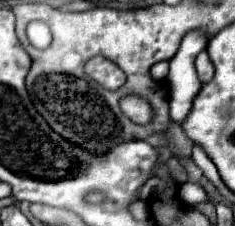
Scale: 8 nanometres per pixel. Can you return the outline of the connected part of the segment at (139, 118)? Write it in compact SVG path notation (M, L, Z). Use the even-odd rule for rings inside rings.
M137 94L123 96L119 106L125 116L129 116L135 124L145 125L152 119L153 112L149 103Z

